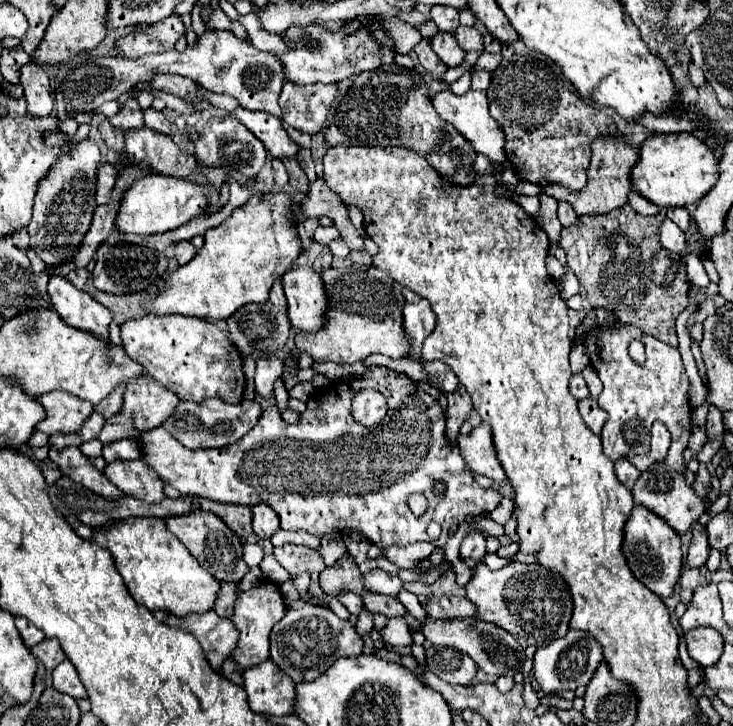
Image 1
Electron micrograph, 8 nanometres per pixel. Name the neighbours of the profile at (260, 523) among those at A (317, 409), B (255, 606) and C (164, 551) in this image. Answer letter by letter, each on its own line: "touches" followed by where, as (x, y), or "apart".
A: touches (272, 508)
B: apart
C: apart

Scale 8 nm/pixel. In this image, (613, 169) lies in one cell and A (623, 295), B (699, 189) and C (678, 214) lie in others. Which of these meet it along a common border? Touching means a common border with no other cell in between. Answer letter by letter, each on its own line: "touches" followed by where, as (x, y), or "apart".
A: touches (605, 212)
B: touches (631, 171)
C: apart

